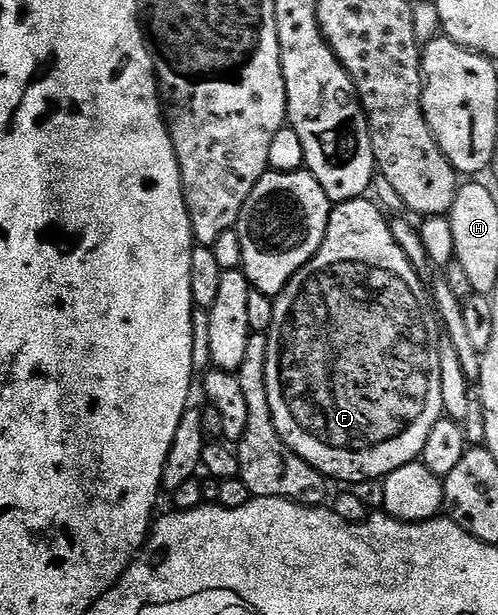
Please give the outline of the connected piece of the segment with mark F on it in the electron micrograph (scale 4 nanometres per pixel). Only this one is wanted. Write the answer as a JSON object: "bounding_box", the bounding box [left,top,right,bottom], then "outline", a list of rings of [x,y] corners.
{"bounding_box":[265,198,444,482],"outline":[[[360,198],[357,200],[347,200],[343,204],[335,204],[331,209],[331,217],[327,223],[325,230],[325,238],[321,242],[321,246],[317,250],[317,254],[313,254],[313,258],[305,265],[301,266],[301,270],[297,270],[297,274],[293,274],[291,283],[286,284],[280,290],[278,296],[274,297],[275,305],[273,306],[273,322],[271,329],[267,334],[267,357],[265,358],[265,386],[269,394],[269,410],[273,414],[273,422],[277,426],[277,434],[281,434],[281,438],[291,447],[299,457],[305,462],[309,462],[309,466],[313,466],[323,476],[335,480],[349,480],[348,482],[356,482],[360,480],[373,480],[387,476],[393,470],[397,470],[406,464],[416,463],[423,455],[423,447],[425,442],[429,442],[429,430],[433,430],[433,426],[437,426],[437,422],[444,415],[443,403],[441,402],[441,358],[439,357],[439,337],[441,335],[441,325],[438,315],[435,311],[434,303],[429,302],[429,296],[423,293],[423,284],[420,273],[415,271],[413,265],[410,264],[409,258],[401,250],[401,246],[397,244],[397,239],[393,238],[391,233],[391,225],[388,218],[379,216],[379,208],[371,201],[371,198]]]}

